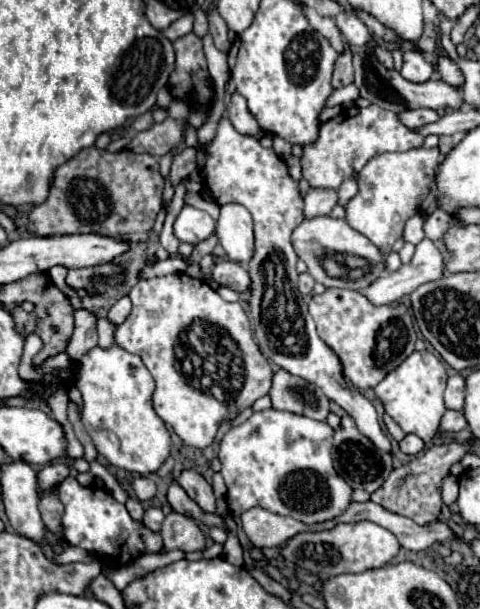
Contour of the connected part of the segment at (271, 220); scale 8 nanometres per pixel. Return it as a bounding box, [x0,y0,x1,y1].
[204,118,390,454]

